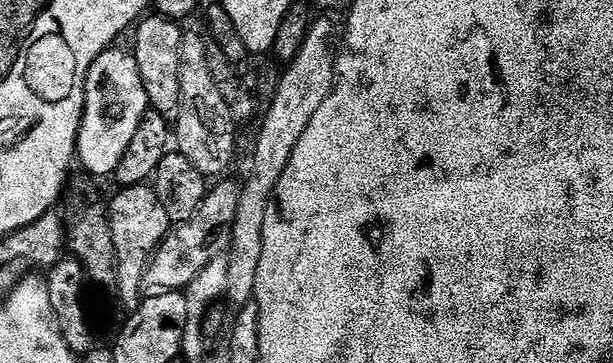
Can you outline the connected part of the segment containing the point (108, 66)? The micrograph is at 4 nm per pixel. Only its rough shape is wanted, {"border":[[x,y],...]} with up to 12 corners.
{"border":[[106,49],[85,76],[79,165],[116,174],[150,109],[132,52]]}

